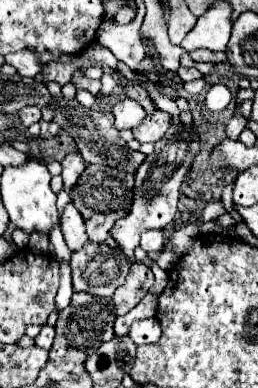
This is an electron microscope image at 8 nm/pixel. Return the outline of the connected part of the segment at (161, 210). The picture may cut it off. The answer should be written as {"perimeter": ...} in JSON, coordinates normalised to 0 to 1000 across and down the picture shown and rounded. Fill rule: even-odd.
{"perimeter":[[[667,327],[659,343],[597,374],[597,394],[566,405],[566,415],[543,425],[527,446],[519,472],[519,518],[481,564],[457,564],[434,590],[434,611],[450,611],[450,626],[481,647],[496,678],[527,678],[519,642],[543,631],[543,606],[581,590],[636,590],[651,575],[682,559],[690,508],[698,508],[698,477],[713,456],[736,441],[736,425],[767,394],[767,358],[752,343],[729,343],[713,327]],[[667,363],[682,369],[682,384],[667,389]]]}

